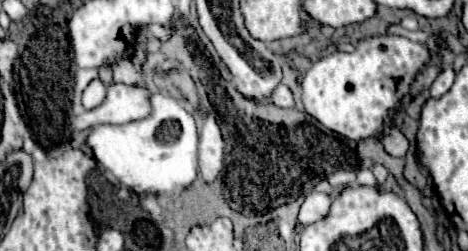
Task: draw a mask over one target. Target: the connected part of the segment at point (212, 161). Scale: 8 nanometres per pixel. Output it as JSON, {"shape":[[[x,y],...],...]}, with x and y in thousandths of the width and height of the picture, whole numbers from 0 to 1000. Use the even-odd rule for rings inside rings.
{"shape":[[[447,454],[438,462],[429,534],[425,534],[425,677],[442,725],[455,725],[476,669],[476,606],[481,606],[481,566],[468,518],[468,494],[459,470]]]}

